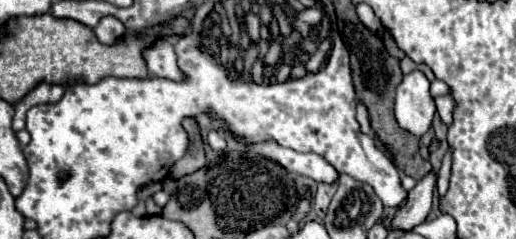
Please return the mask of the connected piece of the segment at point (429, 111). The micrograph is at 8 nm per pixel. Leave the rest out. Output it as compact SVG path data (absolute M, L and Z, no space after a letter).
M411 71L403 75L397 85L395 117L397 123L415 135L427 133L435 115L435 101L429 93L429 79L421 71Z

